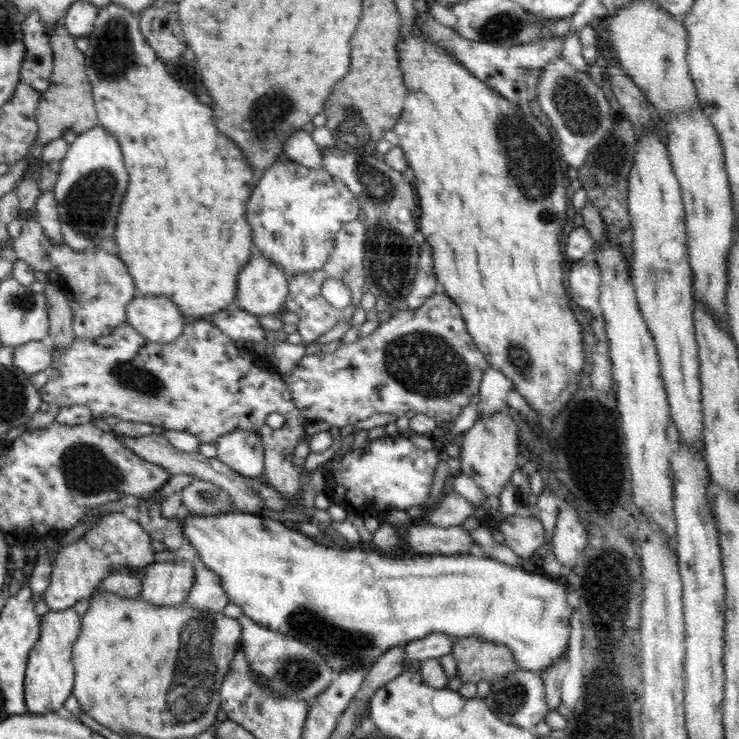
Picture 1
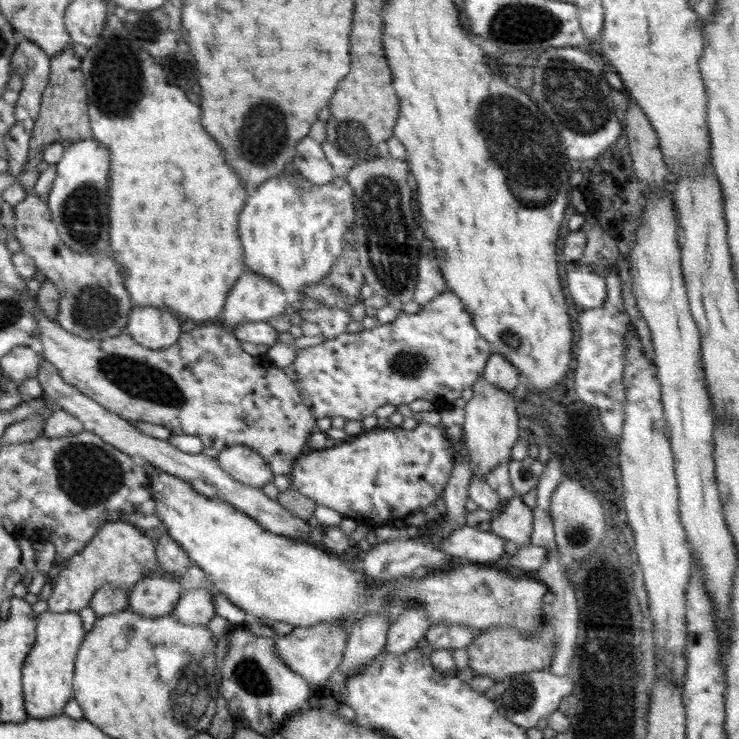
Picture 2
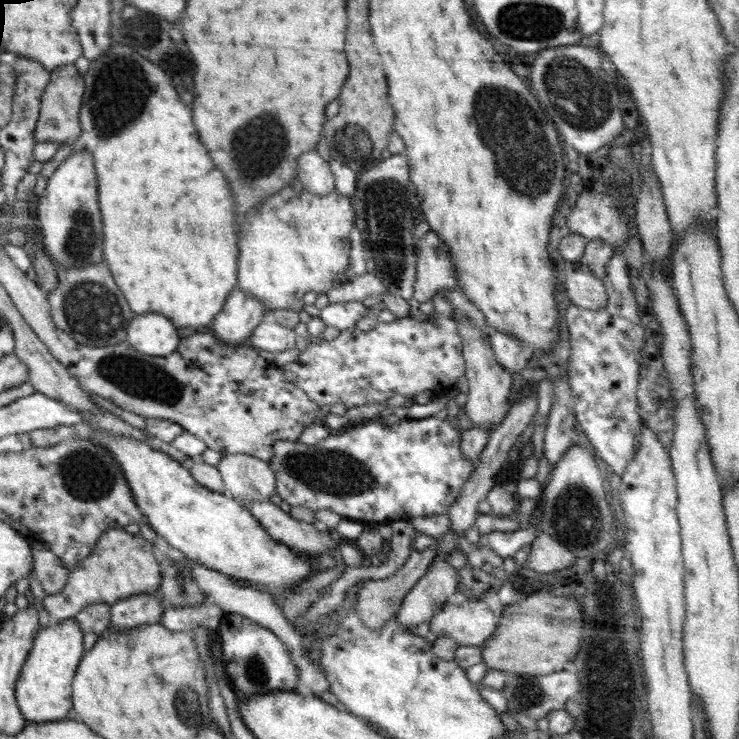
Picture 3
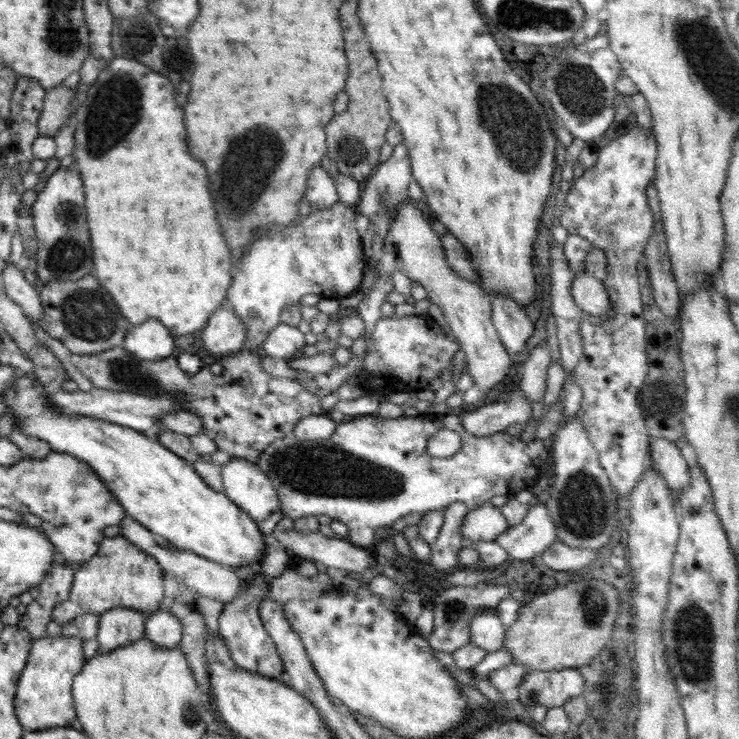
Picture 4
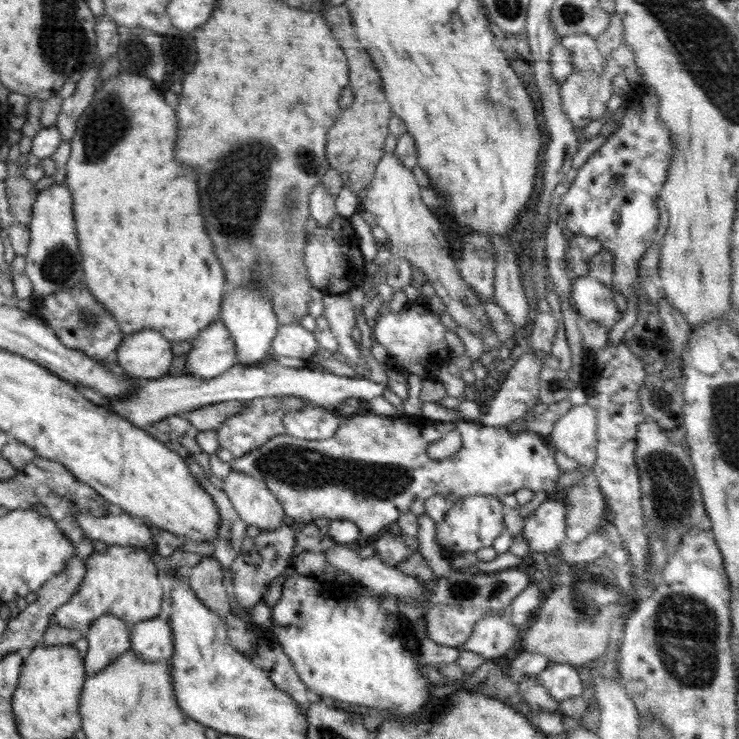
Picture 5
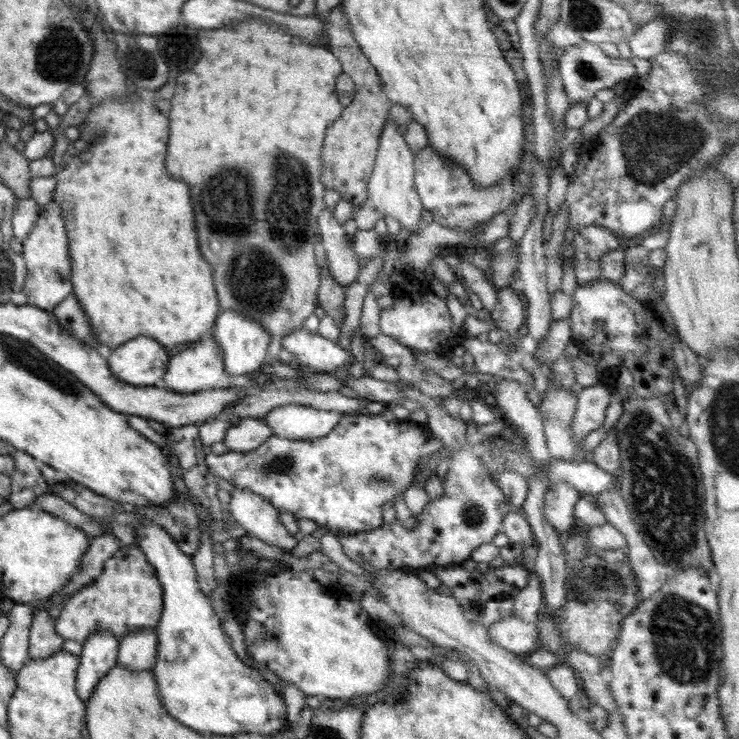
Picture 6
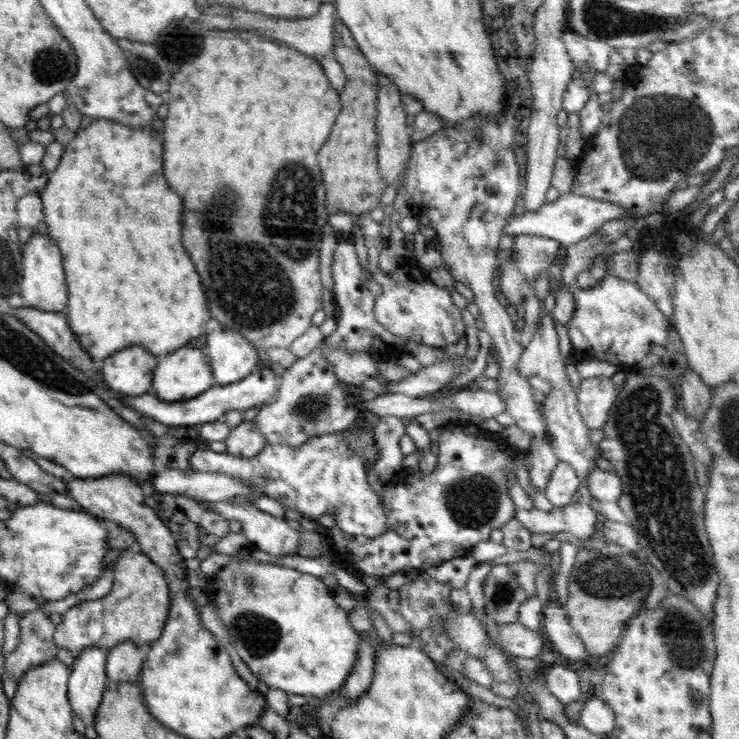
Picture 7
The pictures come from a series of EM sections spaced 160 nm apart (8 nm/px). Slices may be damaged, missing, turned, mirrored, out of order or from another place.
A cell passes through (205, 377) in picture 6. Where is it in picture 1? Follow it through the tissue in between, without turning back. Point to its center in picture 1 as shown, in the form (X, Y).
(262, 285)

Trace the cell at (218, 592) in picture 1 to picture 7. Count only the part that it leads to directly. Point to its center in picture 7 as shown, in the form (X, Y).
(124, 664)

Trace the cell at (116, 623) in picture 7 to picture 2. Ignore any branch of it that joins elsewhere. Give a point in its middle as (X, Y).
(120, 556)

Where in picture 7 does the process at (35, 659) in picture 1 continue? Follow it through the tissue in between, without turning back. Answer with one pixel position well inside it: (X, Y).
(42, 717)

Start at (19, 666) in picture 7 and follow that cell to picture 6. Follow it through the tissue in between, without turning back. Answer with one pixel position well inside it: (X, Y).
(45, 641)

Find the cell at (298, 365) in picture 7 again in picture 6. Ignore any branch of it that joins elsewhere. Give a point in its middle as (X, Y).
(293, 422)

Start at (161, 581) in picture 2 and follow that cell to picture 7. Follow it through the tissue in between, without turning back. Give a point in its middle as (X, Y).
(87, 683)

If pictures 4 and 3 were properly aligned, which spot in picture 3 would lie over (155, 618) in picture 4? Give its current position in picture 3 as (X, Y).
(155, 618)

